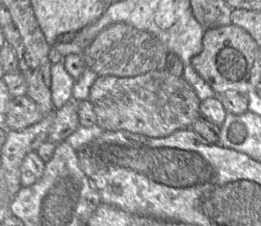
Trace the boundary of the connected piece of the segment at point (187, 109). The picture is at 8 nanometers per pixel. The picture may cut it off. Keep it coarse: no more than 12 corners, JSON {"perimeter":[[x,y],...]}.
{"perimeter":[[166,69],[98,76],[104,131],[162,138],[200,116],[193,87]]}

